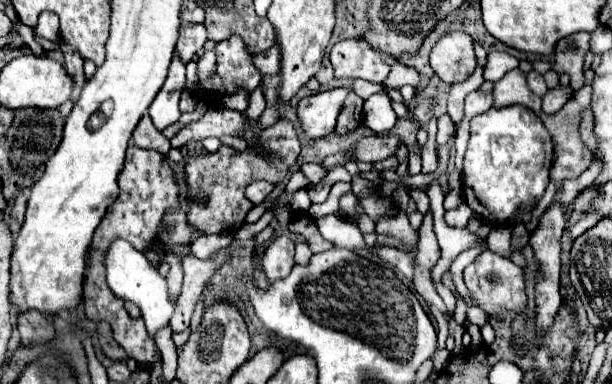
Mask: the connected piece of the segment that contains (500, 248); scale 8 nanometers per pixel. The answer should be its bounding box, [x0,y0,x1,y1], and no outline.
[486,228,512,258]

